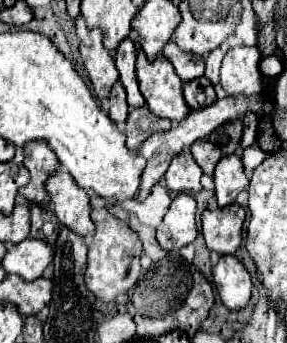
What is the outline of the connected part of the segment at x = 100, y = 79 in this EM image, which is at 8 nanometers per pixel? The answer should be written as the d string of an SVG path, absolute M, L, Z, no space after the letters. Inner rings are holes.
M101 29L89 31L89 43L79 45L81 59L85 63L85 69L89 73L89 79L93 83L93 91L99 99L109 97L109 89L119 79L119 73L115 69L115 61L111 53L103 47L103 33Z

